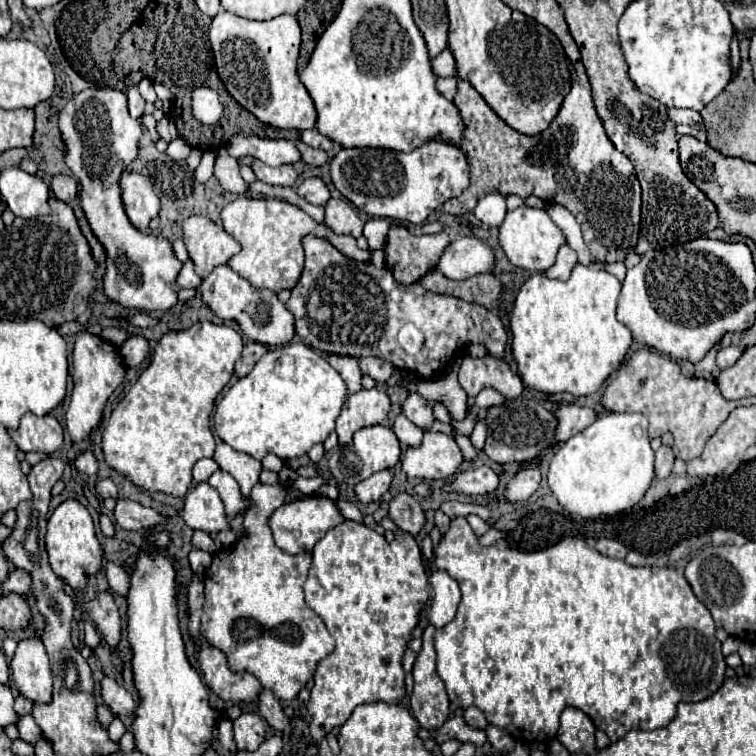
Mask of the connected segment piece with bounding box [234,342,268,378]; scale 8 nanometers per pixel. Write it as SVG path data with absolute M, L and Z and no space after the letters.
M248 342L248 344L244 344L242 356L240 356L240 360L236 362L236 368L234 368L236 376L238 376L238 378L244 378L244 376L254 368L254 364L260 360L260 356L262 356L266 350L268 350L268 348L266 348L264 344L258 344L258 342Z

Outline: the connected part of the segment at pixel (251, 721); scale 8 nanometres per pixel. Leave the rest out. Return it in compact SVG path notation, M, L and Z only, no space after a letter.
M244 712L234 720L234 742L238 750L254 752L266 738L264 720L254 712Z

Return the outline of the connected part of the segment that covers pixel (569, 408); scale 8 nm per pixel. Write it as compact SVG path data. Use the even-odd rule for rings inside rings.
M564 404L556 410L556 418L558 424L554 432L554 444L562 444L574 434L582 432L586 426L590 426L590 422L594 422L596 418L596 410L582 408L576 404Z

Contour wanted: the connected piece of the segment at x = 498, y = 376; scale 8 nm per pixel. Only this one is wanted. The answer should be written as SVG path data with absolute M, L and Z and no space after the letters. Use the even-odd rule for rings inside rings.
M464 356L458 380L468 396L476 396L484 388L494 388L502 396L512 400L522 396L526 390L520 376L514 374L506 362L494 356L484 356L484 358Z

